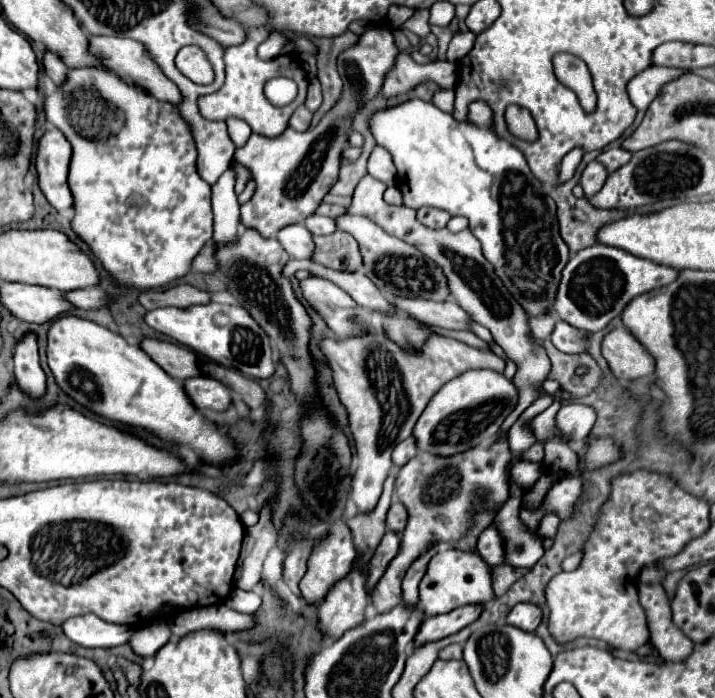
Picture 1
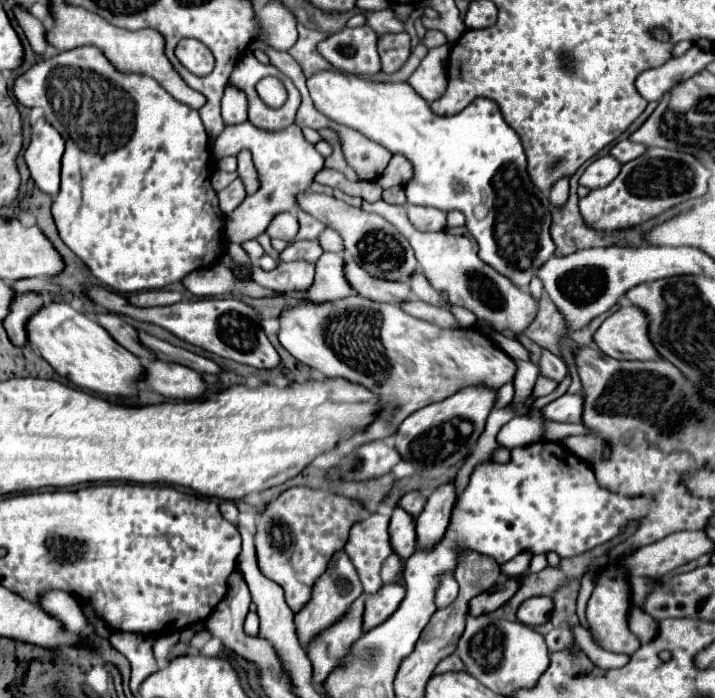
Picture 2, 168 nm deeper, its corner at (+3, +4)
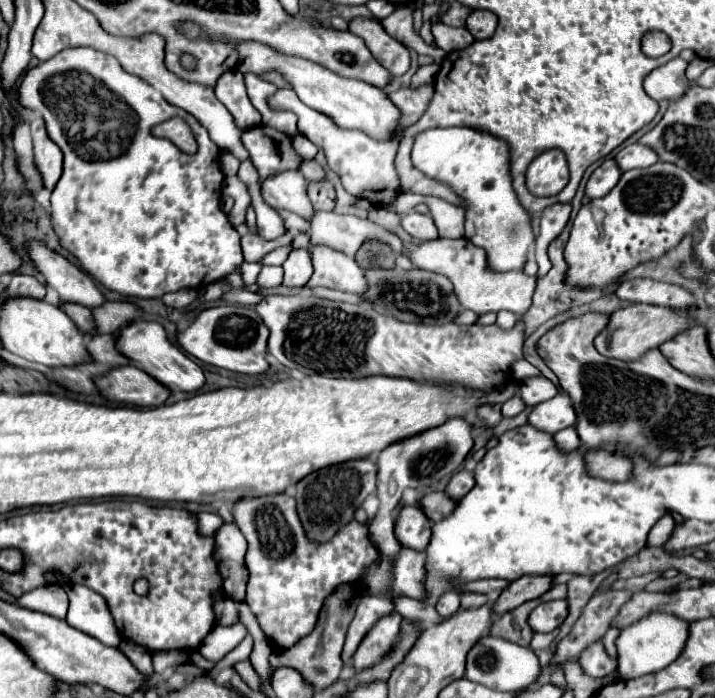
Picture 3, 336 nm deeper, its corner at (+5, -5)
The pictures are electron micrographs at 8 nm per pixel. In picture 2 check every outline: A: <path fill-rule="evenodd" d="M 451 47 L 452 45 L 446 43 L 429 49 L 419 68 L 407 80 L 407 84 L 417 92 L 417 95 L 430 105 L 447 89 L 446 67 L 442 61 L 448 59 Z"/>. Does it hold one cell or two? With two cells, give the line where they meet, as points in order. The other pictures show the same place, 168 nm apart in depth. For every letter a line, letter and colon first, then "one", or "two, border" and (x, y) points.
A: one

